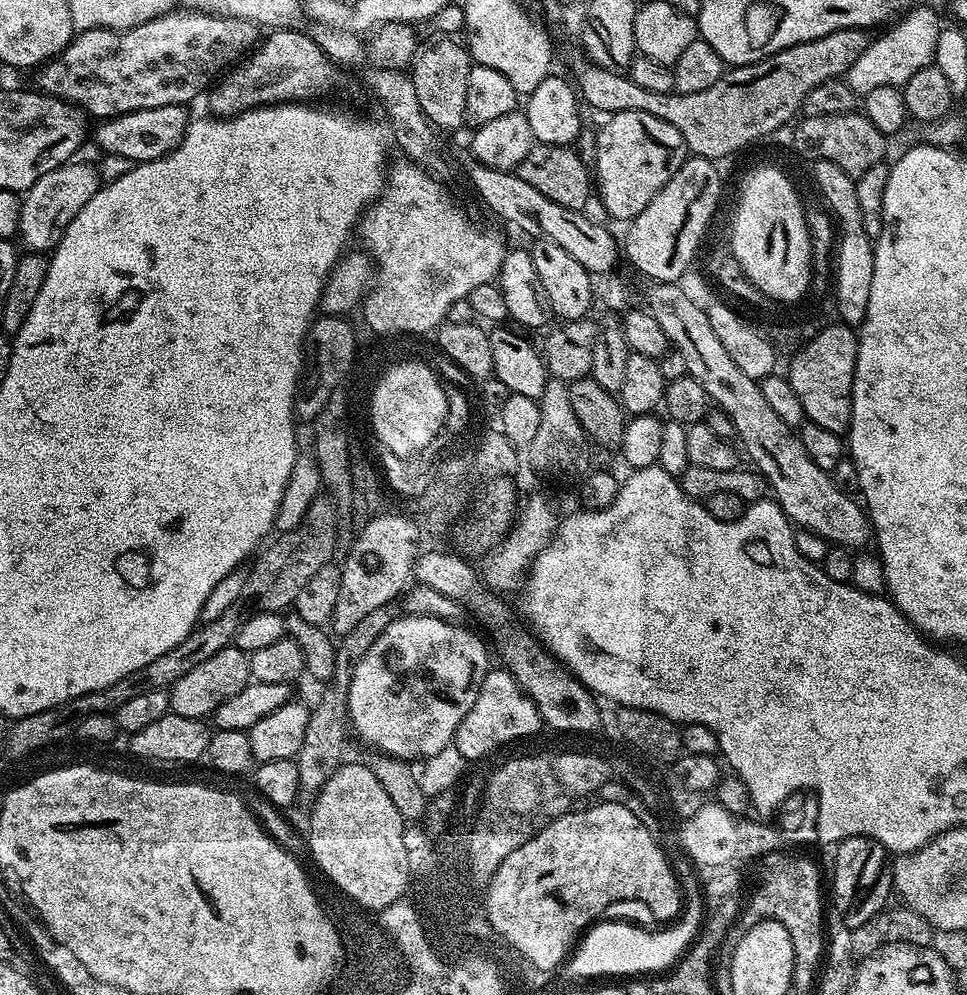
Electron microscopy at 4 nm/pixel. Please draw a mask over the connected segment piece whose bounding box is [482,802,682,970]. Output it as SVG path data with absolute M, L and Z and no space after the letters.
M596 802L593 808L583 808L559 816L534 838L518 846L518 850L491 873L488 897L482 900L483 911L484 908L488 911L493 930L506 943L513 944L534 967L558 969L573 951L581 933L597 923L605 915L603 912L619 900L641 900L652 911L653 918L664 920L662 922L672 922L681 913L682 895L676 873L643 819L617 804Z

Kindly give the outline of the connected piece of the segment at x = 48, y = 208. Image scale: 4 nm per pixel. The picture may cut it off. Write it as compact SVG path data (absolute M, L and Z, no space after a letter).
M69 162L50 170L50 174L44 174L34 182L22 196L19 212L19 239L29 253L44 254L55 248L62 238L66 226L94 198L94 194L101 188L100 173L95 167L88 164L76 164Z

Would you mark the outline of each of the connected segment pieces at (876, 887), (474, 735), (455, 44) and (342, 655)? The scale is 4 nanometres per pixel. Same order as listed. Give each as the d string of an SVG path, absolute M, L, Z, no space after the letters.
M855 836L840 841L835 845L834 852L836 852L836 865L832 868L832 892L836 895L834 908L842 916L846 926L854 929L862 926L864 922L870 922L870 918L874 918L874 914L878 914L889 903L888 895L893 895L894 883L890 854L878 842L865 836Z
M496 666L484 675L478 698L474 698L474 706L470 706L462 718L454 743L468 762L474 762L511 740L534 735L539 728L542 728L542 721L532 699L520 689L516 679L504 667Z
M440 38L433 48L419 53L410 75L414 84L414 91L418 96L418 105L422 108L425 118L434 129L441 133L452 132L455 128L465 127L466 114L466 85L470 79L473 66L472 53L456 38Z
M395 603L380 606L369 616L363 617L354 628L341 635L335 652L334 672L331 678L323 683L320 698L310 710L310 721L306 726L305 739L295 761L298 768L299 784L303 793L315 794L322 785L329 780L330 774L343 763L344 748L346 746L346 734L350 728L348 719L348 700L350 682L353 681L354 670L359 662L370 650L370 646L377 641L395 621L400 614L399 607Z

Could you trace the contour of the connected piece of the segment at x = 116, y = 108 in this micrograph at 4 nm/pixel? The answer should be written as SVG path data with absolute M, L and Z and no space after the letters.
M193 10L166 12L133 28L85 28L73 35L59 56L39 69L38 88L49 96L76 105L81 112L95 118L121 116L134 110L150 110L154 106L188 106L195 96L203 97L221 73L257 47L256 33L257 26L242 18L213 16Z

